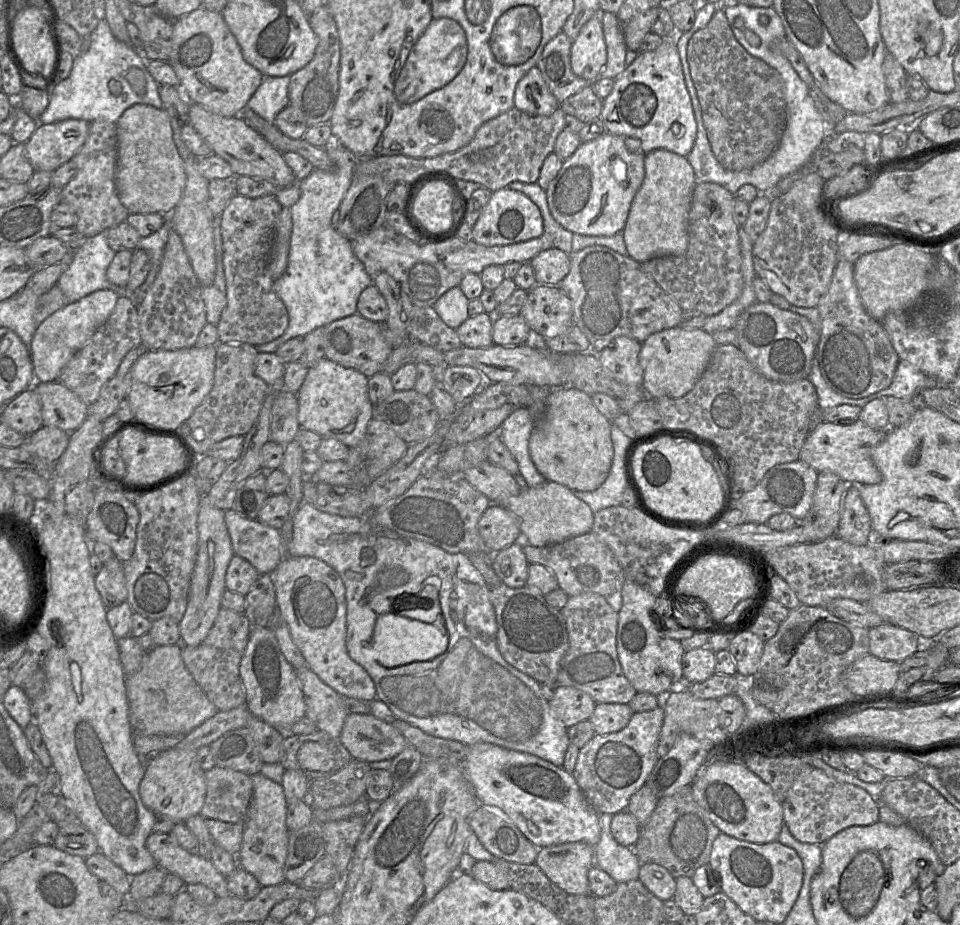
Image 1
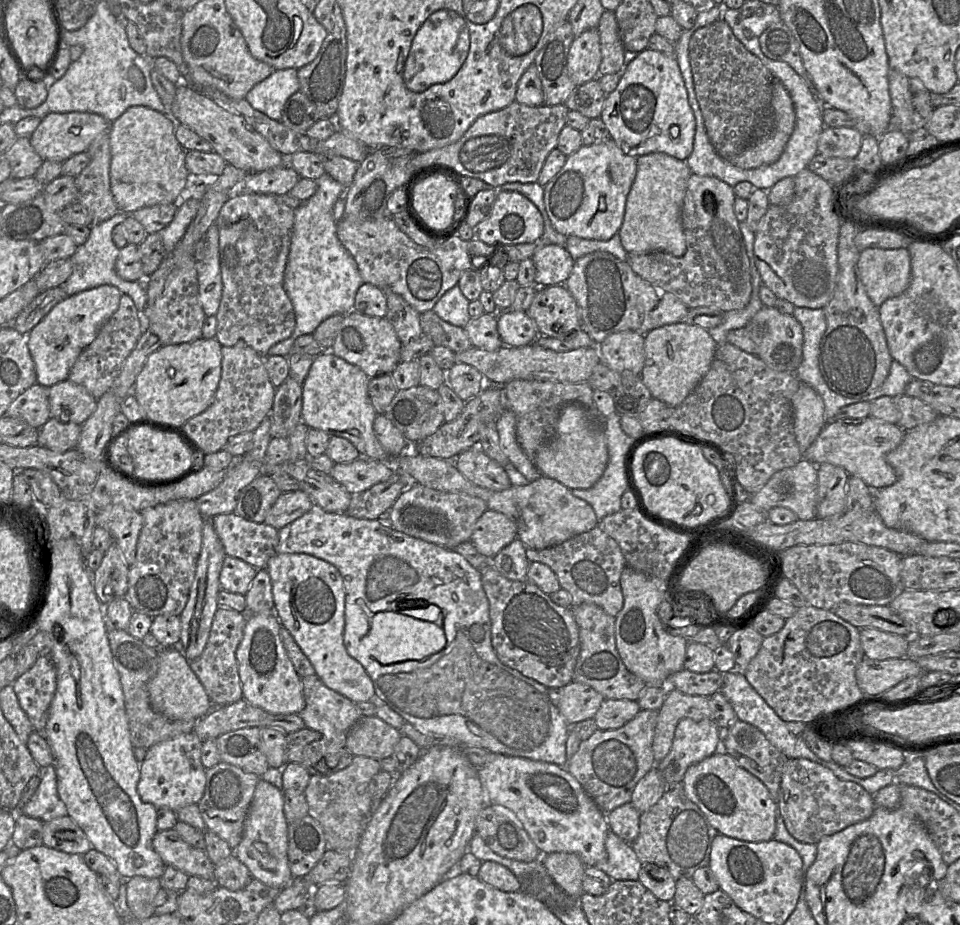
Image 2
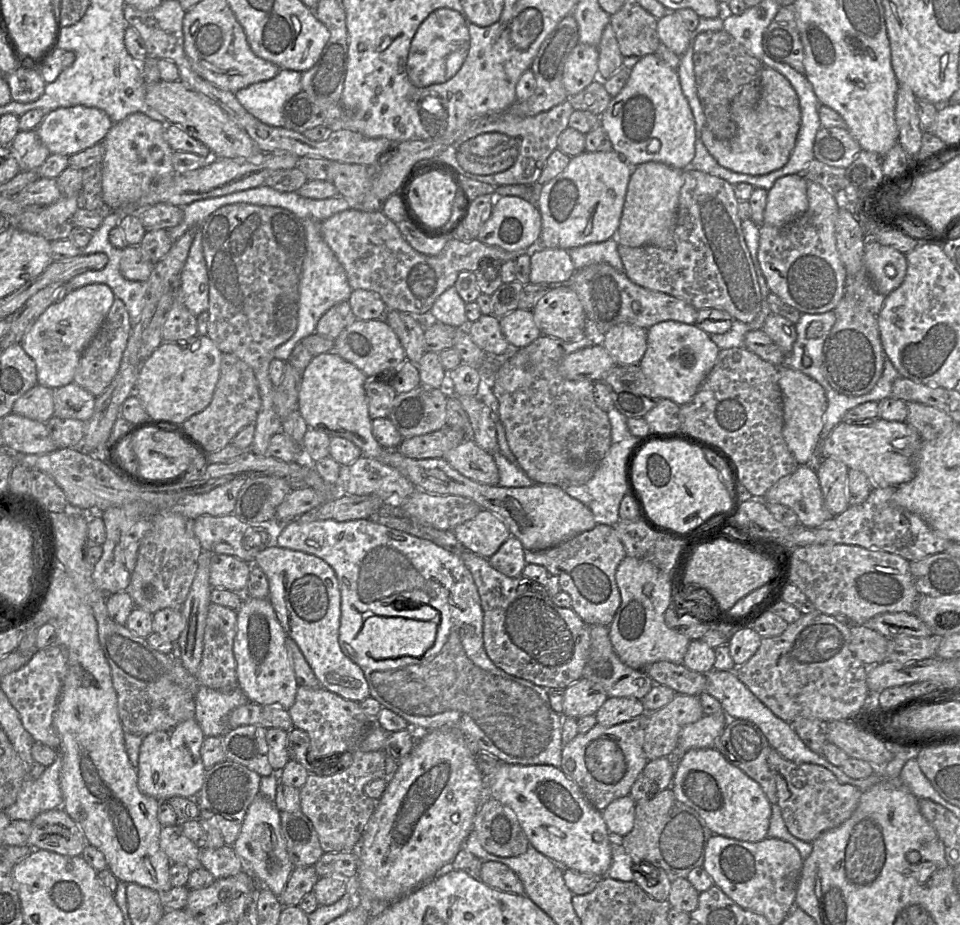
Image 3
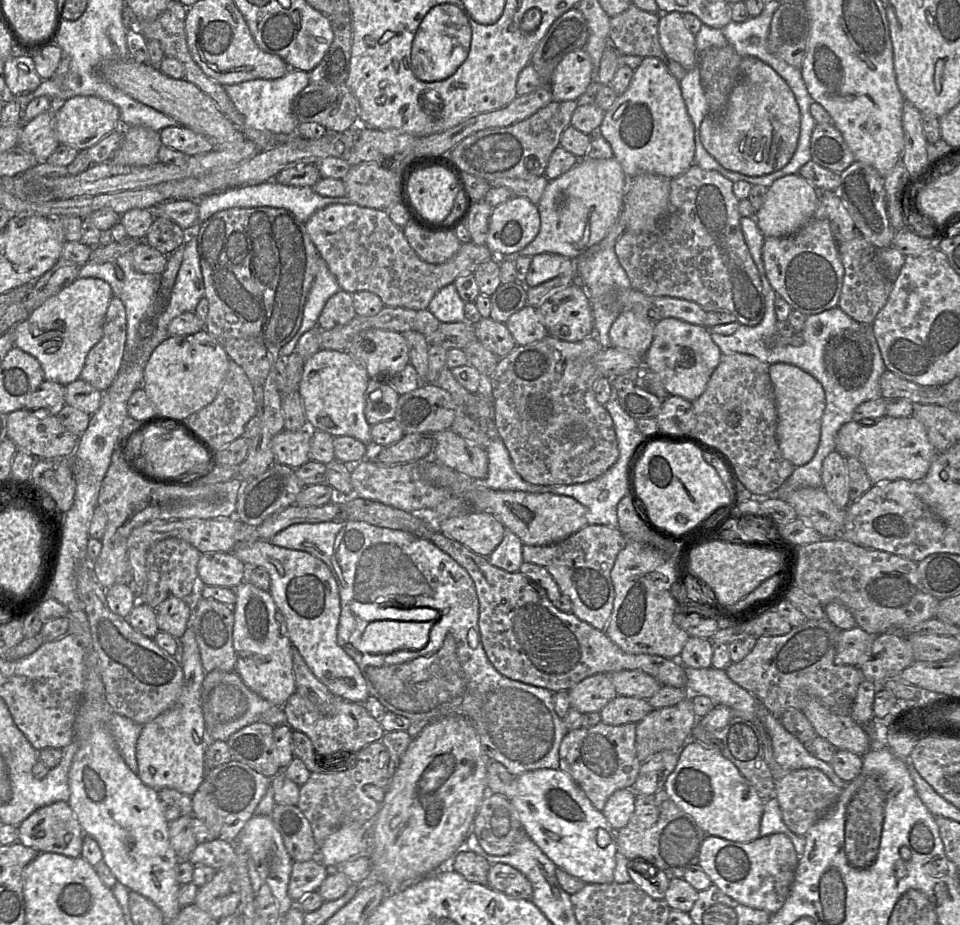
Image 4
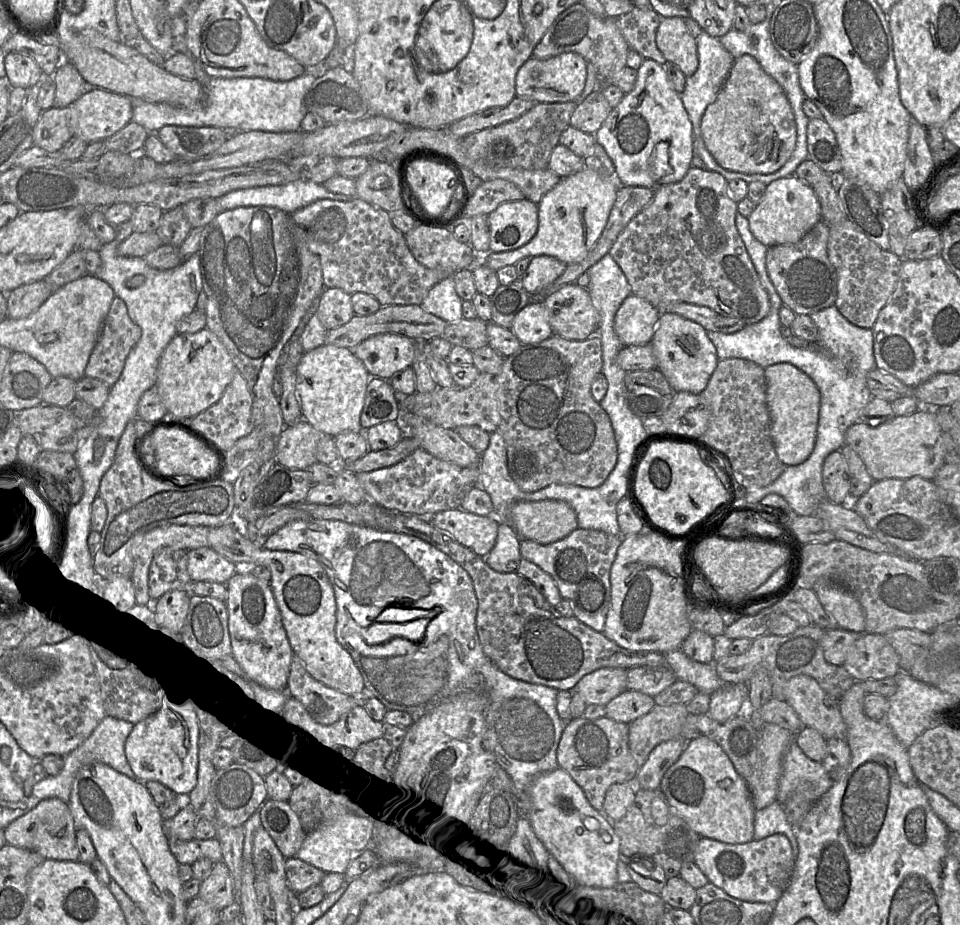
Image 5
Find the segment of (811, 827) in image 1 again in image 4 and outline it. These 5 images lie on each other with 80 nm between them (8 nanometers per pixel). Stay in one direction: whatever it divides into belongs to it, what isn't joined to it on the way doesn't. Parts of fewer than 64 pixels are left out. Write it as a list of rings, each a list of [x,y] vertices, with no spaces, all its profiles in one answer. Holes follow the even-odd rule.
[[[758,723],[762,738],[764,760],[771,770],[775,783],[775,795],[778,800],[782,819],[796,835],[804,837],[807,831],[836,805],[842,788],[836,786],[822,771],[816,768],[790,770],[780,767],[774,758],[773,745],[765,727]]]

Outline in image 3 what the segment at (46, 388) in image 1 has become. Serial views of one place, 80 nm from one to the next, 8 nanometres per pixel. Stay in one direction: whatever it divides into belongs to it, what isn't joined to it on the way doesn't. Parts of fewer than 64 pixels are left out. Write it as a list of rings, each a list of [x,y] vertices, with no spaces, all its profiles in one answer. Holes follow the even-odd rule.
[[[72,382],[53,389],[54,416],[87,422],[94,413],[96,397]]]

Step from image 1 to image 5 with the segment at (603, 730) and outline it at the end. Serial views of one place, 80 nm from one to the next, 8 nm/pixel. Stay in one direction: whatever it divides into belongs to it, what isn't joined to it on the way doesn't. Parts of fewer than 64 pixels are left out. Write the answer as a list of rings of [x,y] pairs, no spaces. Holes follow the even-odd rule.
[[[625,690],[605,705],[606,717],[629,724],[649,713],[656,705],[653,697],[635,690]]]

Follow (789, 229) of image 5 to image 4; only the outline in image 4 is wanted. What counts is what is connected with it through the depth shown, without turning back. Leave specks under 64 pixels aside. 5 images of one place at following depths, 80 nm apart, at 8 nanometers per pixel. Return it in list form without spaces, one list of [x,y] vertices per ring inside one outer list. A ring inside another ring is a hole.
[[[790,174],[777,179],[768,188],[764,203],[754,218],[765,238],[785,237],[794,234],[810,221],[818,205],[819,191],[799,174]]]

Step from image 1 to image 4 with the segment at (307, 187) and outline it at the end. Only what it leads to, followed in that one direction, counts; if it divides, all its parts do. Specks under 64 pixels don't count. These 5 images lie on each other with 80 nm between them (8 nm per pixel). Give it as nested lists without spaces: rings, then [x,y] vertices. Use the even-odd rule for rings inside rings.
[[[319,256],[319,269],[304,305],[301,326],[295,336],[281,348],[281,359],[286,359],[295,351],[300,337],[305,332],[318,326],[318,318],[326,302],[339,290],[341,290],[341,288],[336,278],[330,272],[326,262]]]

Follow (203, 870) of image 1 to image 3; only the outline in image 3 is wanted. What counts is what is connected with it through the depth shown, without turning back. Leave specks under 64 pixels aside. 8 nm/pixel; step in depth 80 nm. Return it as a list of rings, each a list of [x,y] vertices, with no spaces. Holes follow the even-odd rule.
[[[180,823],[162,827],[159,846],[171,864],[185,865],[191,872],[202,867],[199,859],[200,848],[183,834]]]

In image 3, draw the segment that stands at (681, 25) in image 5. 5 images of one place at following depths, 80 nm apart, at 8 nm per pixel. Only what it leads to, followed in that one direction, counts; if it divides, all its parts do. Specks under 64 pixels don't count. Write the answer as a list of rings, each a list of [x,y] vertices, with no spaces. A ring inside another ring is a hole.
[[[668,11],[658,19],[657,33],[660,42],[678,56],[685,53],[691,41],[691,32],[675,11]]]

